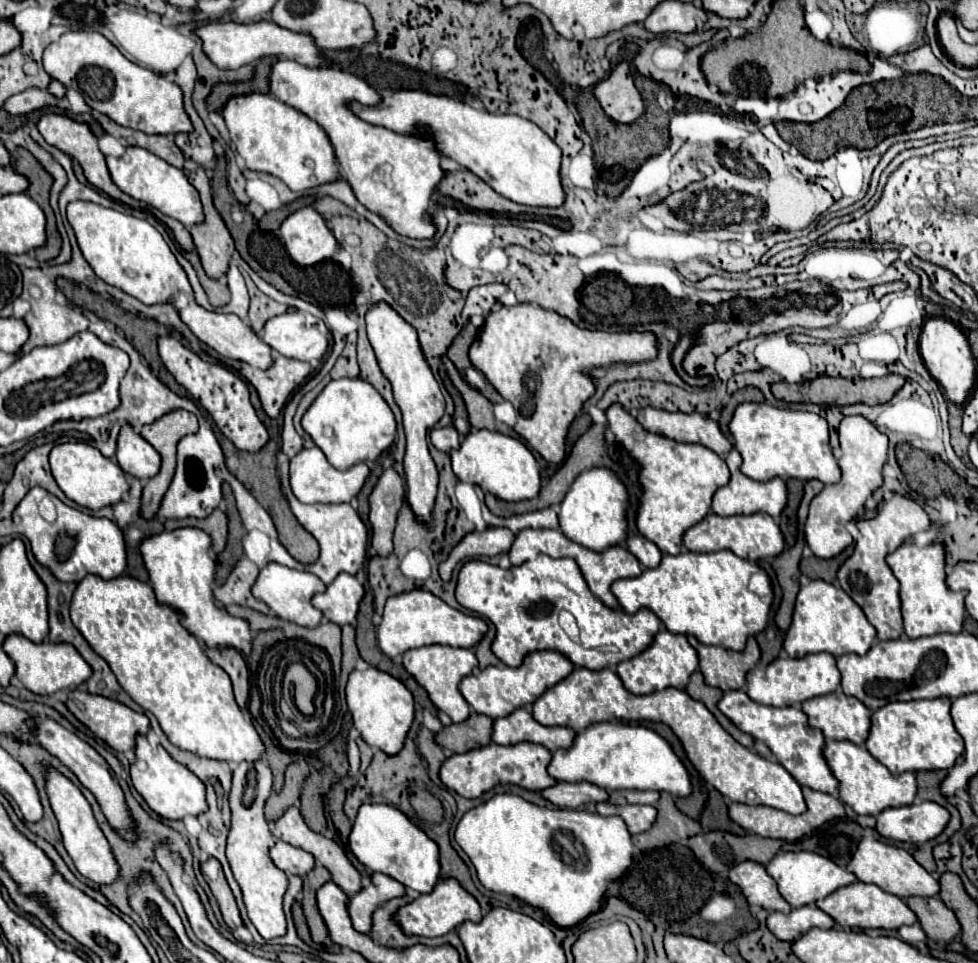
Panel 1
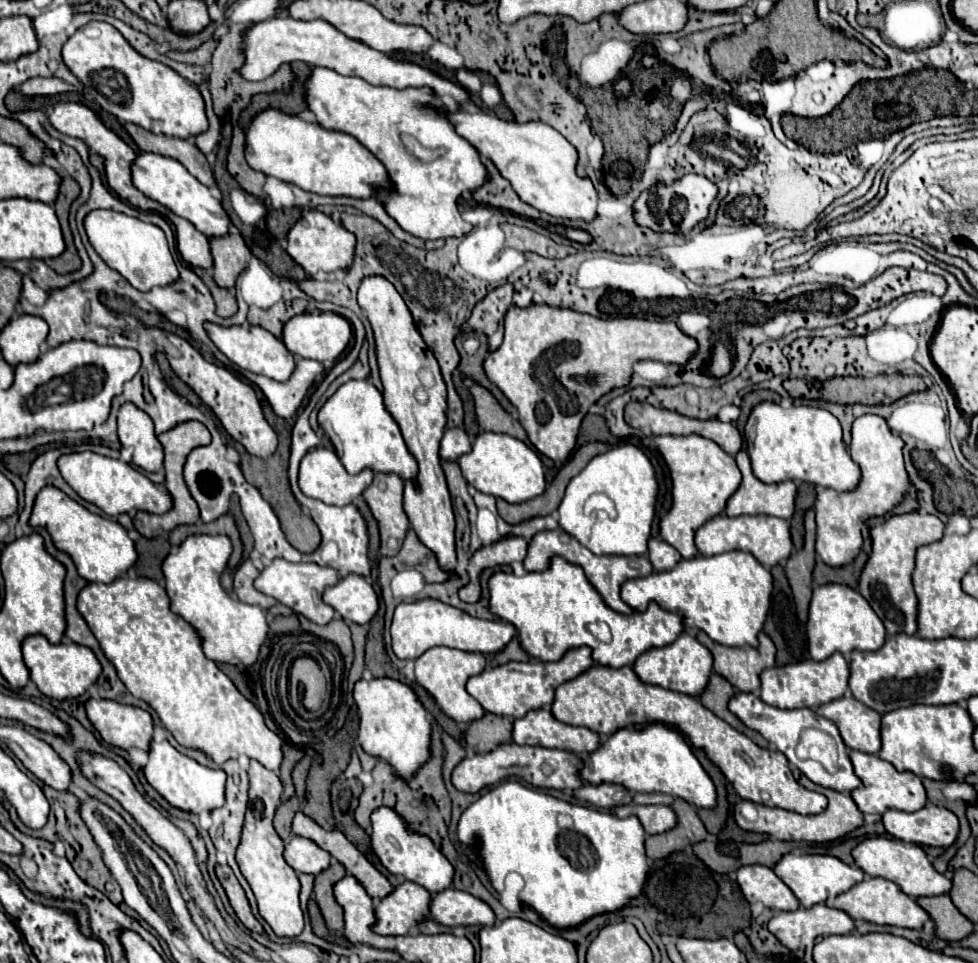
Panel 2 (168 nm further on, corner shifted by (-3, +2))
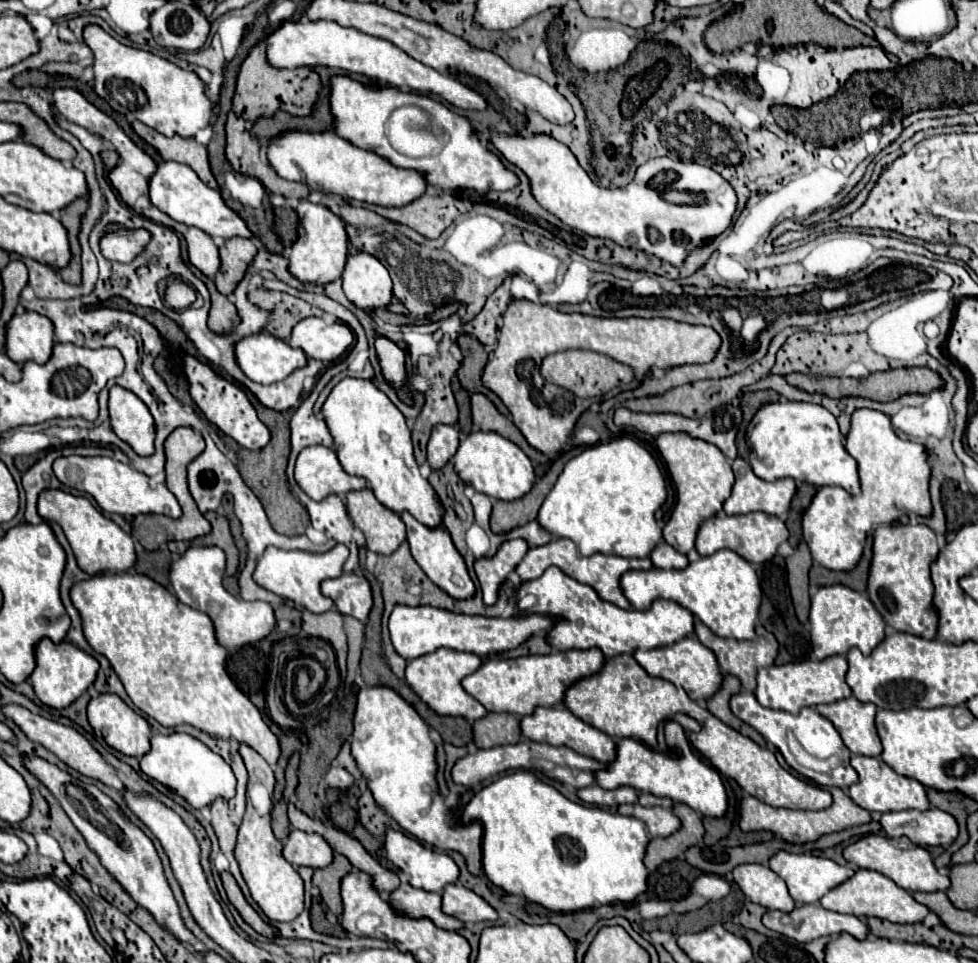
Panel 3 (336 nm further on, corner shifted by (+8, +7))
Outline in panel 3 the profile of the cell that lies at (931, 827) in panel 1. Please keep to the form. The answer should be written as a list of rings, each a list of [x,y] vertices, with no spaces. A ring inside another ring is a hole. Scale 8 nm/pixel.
[[[935,807],[927,811],[889,811],[883,813],[881,825],[889,837],[907,837],[919,847],[949,847],[959,835],[953,815]]]

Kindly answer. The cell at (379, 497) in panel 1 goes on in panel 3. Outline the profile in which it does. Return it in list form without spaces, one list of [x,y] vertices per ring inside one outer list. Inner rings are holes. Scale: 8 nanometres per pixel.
[[[371,489],[349,491],[347,511],[367,539],[367,549],[379,555],[391,555],[405,541],[405,523],[401,517],[383,507]]]

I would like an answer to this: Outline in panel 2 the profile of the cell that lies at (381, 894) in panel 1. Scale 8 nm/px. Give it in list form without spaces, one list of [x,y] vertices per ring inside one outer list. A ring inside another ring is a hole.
[[[402,882],[374,906],[376,924],[372,930],[382,936],[410,934],[428,912],[430,898],[430,892],[416,882]]]

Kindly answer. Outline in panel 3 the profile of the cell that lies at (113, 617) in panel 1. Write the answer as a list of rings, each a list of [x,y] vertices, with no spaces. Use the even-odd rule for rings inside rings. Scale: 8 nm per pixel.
[[[141,573],[95,575],[95,577],[87,579],[87,581],[79,581],[79,583],[75,583],[75,585],[71,587],[71,601],[73,601],[73,605],[77,607],[77,611],[81,613],[85,639],[89,641],[89,645],[91,645],[97,653],[101,653],[101,655],[105,655],[105,657],[109,659],[109,663],[113,665],[113,669],[115,669],[115,673],[119,675],[121,683],[125,685],[127,695],[131,697],[131,701],[133,701],[143,713],[147,713],[149,717],[153,717],[155,721],[159,721],[163,727],[175,727],[175,725],[187,723],[187,725],[193,725],[193,727],[197,727],[197,729],[203,729],[203,731],[207,731],[207,733],[211,733],[211,735],[215,735],[215,737],[221,737],[221,739],[231,739],[231,737],[233,737],[233,739],[237,739],[239,743],[247,743],[249,747],[253,747],[271,767],[277,765],[277,759],[279,759],[279,755],[281,755],[279,741],[277,741],[275,733],[269,729],[269,725],[263,721],[261,711],[259,711],[259,709],[251,703],[251,699],[249,699],[245,693],[241,693],[241,691],[237,689],[237,685],[231,681],[231,677],[229,677],[229,673],[227,673],[227,669],[225,669],[227,649],[217,641],[215,627],[213,627],[213,621],[211,621],[209,615],[205,615],[205,613],[201,613],[201,611],[197,611],[197,609],[193,609],[193,607],[181,603],[173,593],[169,593],[165,587],[161,587],[159,583],[155,583],[153,579],[149,579],[147,575],[141,575]]]

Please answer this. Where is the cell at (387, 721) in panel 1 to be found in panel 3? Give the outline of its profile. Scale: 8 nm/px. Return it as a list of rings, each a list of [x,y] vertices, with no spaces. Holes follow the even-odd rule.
[[[363,687],[357,695],[357,711],[355,711],[355,727],[351,735],[351,753],[353,759],[367,781],[367,787],[371,789],[375,803],[393,817],[407,833],[415,835],[421,841],[427,841],[429,845],[435,845],[439,849],[453,849],[459,851],[467,859],[467,867],[473,875],[479,875],[481,871],[481,825],[453,825],[451,813],[453,807],[445,805],[443,795],[439,793],[437,785],[437,757],[435,757],[435,745],[429,737],[429,725],[417,715],[417,711],[393,689],[389,687]]]

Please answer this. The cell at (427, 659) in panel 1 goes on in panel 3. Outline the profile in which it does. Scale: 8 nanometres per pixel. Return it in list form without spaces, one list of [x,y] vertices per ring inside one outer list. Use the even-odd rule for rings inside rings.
[[[437,649],[435,653],[411,659],[407,665],[407,683],[411,685],[411,689],[439,715],[455,715],[455,717],[465,717],[469,721],[477,721],[481,717],[487,715],[487,709],[475,699],[471,697],[463,687],[461,687],[461,679],[471,675],[473,671],[477,671],[481,667],[483,659],[473,655],[473,653],[461,653],[461,651],[453,651],[453,649]]]

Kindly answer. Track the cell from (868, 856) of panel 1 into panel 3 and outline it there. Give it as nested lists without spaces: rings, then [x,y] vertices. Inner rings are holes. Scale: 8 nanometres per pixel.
[[[865,835],[861,837],[859,841],[847,845],[843,849],[843,857],[861,867],[861,869],[873,869],[873,871],[879,871],[883,873],[885,877],[893,879],[899,887],[903,887],[908,892],[935,892],[935,891],[947,891],[951,881],[947,875],[941,875],[937,871],[937,867],[933,865],[933,859],[929,855],[927,849],[923,847],[911,847],[911,849],[902,849],[897,845],[897,840],[889,838],[886,835]]]

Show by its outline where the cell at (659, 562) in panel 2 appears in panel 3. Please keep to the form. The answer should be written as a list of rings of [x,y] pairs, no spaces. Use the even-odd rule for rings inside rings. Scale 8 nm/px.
[[[659,543],[653,553],[651,553],[651,561],[655,567],[659,569],[685,569],[689,565],[687,555],[675,551],[669,543]]]

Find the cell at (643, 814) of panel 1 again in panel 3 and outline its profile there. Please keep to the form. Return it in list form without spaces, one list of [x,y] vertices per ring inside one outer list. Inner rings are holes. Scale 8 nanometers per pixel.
[[[635,803],[633,817],[641,819],[647,825],[647,831],[651,837],[669,837],[681,827],[681,821],[677,819],[677,815],[671,809],[663,809],[663,807],[645,809],[639,803]]]

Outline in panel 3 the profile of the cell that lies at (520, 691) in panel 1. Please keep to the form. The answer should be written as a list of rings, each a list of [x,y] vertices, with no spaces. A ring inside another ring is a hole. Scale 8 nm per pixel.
[[[571,649],[571,651],[555,651],[549,655],[529,655],[529,657],[517,657],[517,659],[499,659],[499,661],[485,661],[475,673],[467,675],[463,679],[463,689],[473,695],[487,711],[497,713],[513,713],[513,715],[531,715],[535,707],[551,707],[565,701],[565,691],[577,683],[579,679],[585,679],[589,675],[595,675],[605,665],[605,655],[599,649]]]

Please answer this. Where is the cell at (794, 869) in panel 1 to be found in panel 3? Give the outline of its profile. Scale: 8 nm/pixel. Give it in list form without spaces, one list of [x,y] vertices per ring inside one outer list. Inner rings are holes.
[[[779,851],[775,857],[771,857],[769,867],[787,883],[787,889],[797,903],[817,903],[825,893],[829,893],[833,887],[841,885],[855,873],[851,867],[837,865],[831,859],[823,859],[823,857],[815,857],[815,855],[807,855],[807,853],[795,855],[795,853],[787,853],[787,851]]]

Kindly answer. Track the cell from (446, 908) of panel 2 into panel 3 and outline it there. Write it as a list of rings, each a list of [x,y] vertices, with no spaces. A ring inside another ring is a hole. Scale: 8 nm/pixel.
[[[447,885],[443,891],[443,911],[465,923],[497,921],[497,911],[477,893],[463,885]]]

